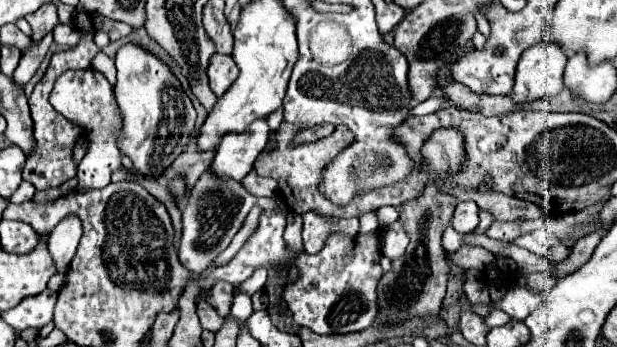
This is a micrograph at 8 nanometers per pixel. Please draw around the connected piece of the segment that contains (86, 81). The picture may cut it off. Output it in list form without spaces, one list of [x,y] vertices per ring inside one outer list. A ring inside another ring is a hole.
[[[97,69],[65,71],[57,79],[51,91],[51,105],[73,125],[81,127],[89,143],[87,153],[77,167],[77,179],[79,179],[77,187],[81,191],[89,191],[89,189],[101,189],[109,185],[111,173],[121,167],[121,159],[123,159],[121,149],[117,147],[117,139],[121,133],[121,115],[117,115],[113,85]]]

